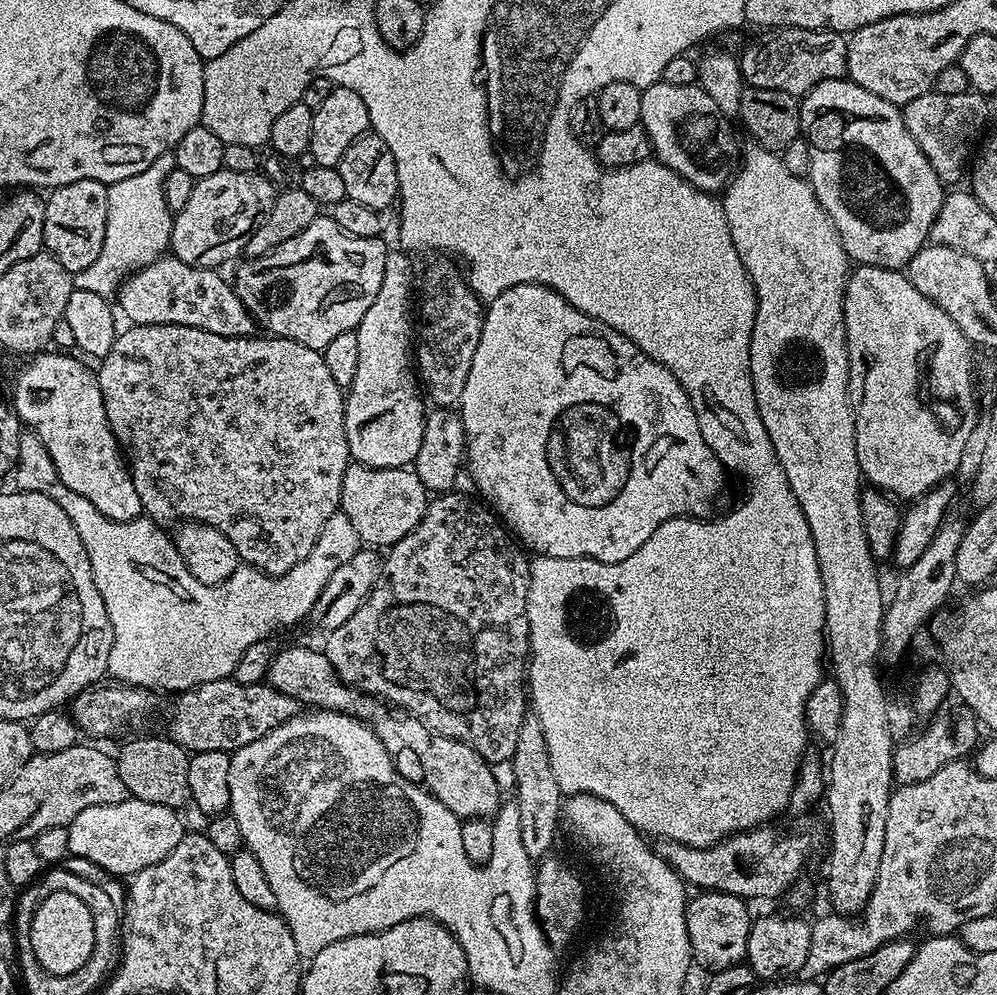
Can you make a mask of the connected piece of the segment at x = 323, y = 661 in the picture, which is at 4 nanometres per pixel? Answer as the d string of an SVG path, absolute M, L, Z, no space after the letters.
M296 644L275 653L268 663L267 683L282 694L294 698L302 706L325 712L342 712L363 720L386 746L386 754L407 780L421 785L446 810L461 818L492 818L500 811L502 797L493 765L471 748L454 738L446 738L427 728L418 717L402 708L389 706L385 701L353 688L341 680L319 647L307 648Z

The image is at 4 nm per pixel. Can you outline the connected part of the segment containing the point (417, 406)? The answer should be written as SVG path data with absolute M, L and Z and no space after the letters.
M389 247L386 270L382 270L382 286L370 310L362 314L362 322L355 328L358 334L358 371L354 382L346 390L344 425L348 455L357 464L371 468L406 468L415 461L424 437L426 407L420 397L421 385L414 367L414 296L412 300L412 260L405 249Z

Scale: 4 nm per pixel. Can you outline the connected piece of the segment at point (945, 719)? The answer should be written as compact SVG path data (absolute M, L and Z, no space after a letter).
M956 706L953 712L945 716L937 715L921 732L908 736L904 741L897 743L892 749L892 779L897 785L924 782L930 774L938 774L942 766L955 760L964 760L977 747L978 740L972 735L978 729L976 715L963 706Z

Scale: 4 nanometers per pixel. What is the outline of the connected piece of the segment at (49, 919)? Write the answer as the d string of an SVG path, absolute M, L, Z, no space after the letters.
M52 890L45 896L48 897L33 910L32 921L29 922L26 932L26 939L32 947L32 959L37 960L47 970L49 976L74 974L74 970L82 970L82 966L86 966L94 950L94 918L86 902L82 902L82 898L77 898L74 894Z

